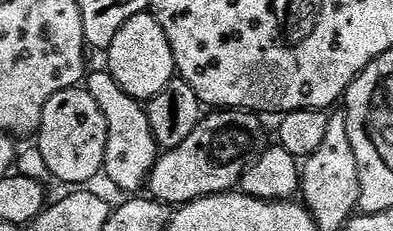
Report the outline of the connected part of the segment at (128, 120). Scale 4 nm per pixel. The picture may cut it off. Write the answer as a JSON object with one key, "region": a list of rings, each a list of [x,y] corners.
{"region":[[[100,69],[87,76],[86,90],[94,101],[98,101],[98,109],[106,117],[108,126],[108,140],[106,141],[106,157],[104,158],[103,174],[120,191],[124,193],[136,193],[139,187],[147,184],[157,159],[162,154],[162,149],[156,143],[154,133],[150,129],[148,112],[141,100],[130,97],[114,81],[114,77],[107,69]]]}

